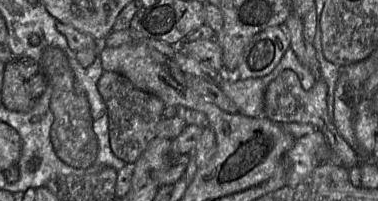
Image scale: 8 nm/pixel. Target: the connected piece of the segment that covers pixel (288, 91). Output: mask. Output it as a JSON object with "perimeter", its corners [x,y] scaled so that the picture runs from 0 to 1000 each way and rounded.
{"perimeter":[[[757,343],[717,403],[701,443],[698,577],[733,612],[780,607],[831,627],[857,667],[865,716],[899,801],[899,821],[926,846],[939,826],[950,826],[955,791],[942,751],[897,667],[881,602],[870,587],[865,463],[868,428],[854,393],[839,393],[820,448],[807,448],[786,368],[767,343]]]}

